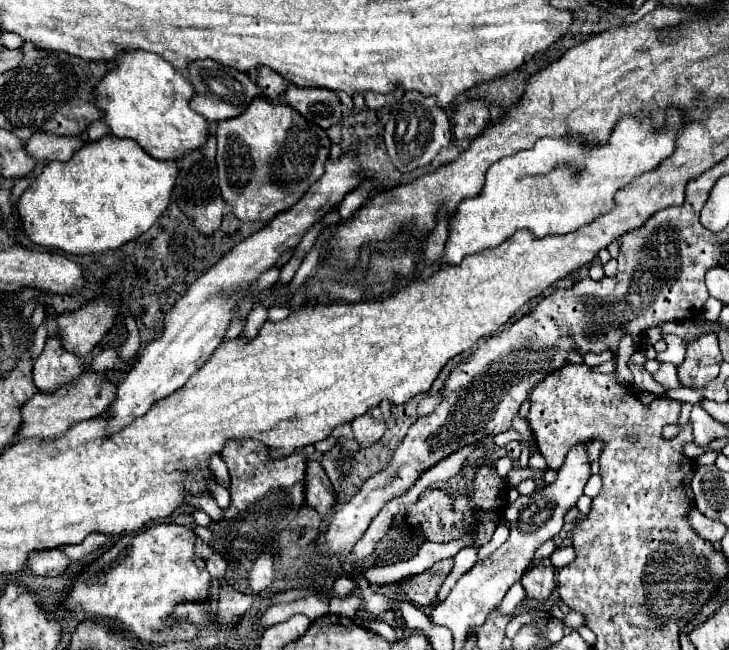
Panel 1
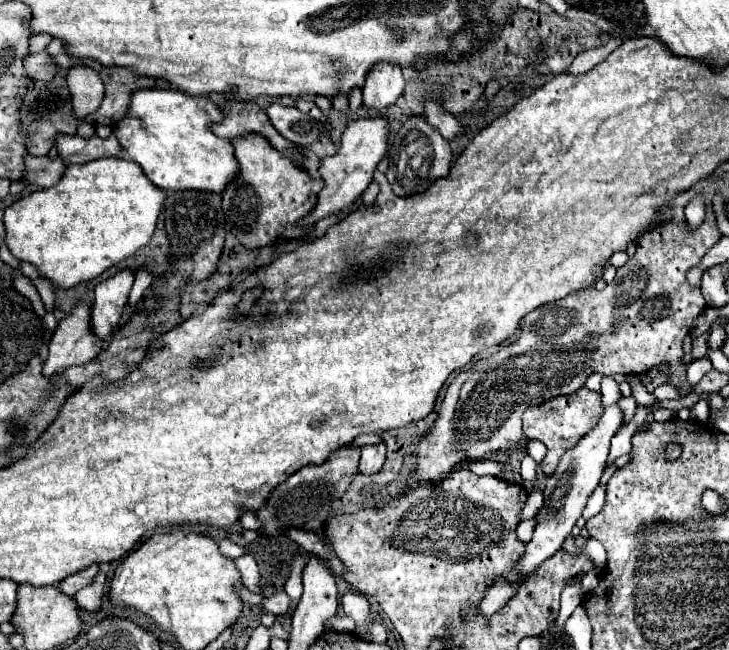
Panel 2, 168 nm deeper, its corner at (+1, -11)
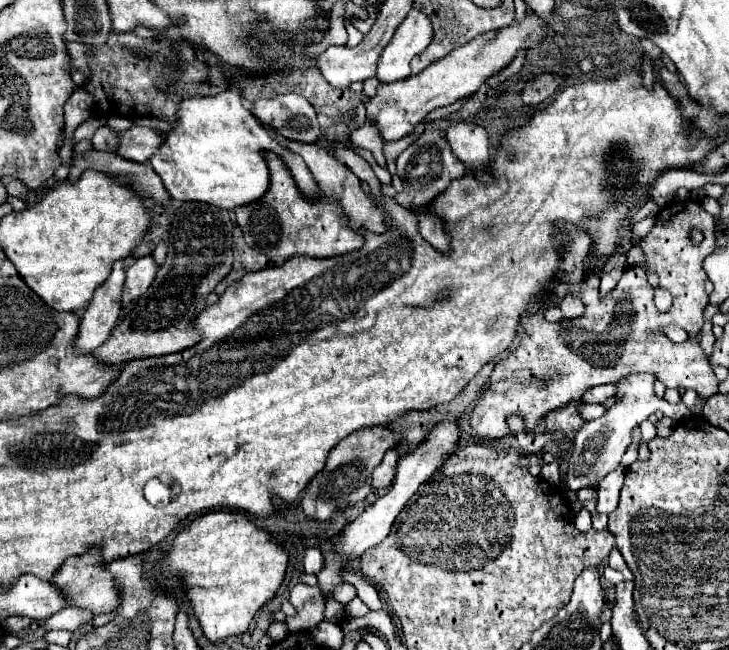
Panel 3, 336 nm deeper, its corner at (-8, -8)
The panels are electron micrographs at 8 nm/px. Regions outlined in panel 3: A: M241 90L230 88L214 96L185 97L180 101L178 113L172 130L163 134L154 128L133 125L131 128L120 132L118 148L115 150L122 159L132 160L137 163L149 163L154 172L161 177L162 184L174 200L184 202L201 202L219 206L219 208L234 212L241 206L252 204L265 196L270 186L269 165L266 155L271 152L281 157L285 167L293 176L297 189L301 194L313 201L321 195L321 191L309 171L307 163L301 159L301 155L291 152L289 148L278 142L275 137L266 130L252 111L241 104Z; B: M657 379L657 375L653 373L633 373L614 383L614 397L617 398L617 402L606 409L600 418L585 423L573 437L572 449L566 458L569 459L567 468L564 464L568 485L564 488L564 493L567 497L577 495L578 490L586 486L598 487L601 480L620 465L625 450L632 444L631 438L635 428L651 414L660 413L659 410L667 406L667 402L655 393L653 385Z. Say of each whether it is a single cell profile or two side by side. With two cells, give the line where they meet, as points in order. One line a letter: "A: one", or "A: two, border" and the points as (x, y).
A: two, border (164, 134), (160, 145), (147, 160), (148, 162)
B: one

